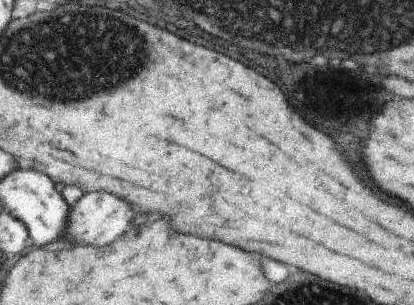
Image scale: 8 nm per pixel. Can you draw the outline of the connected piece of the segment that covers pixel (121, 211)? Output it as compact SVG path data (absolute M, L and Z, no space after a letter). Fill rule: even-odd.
M92 192L83 196L75 207L71 208L67 234L61 239L72 243L73 248L84 246L101 248L101 246L113 244L131 229L131 222L135 220L135 216L137 216L137 210L127 200L121 200L119 196L109 192Z

